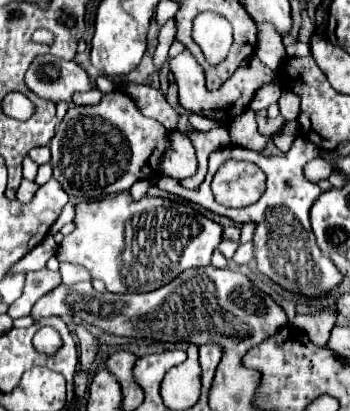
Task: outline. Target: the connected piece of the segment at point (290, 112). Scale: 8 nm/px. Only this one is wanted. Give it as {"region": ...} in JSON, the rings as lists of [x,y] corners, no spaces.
{"region":[[[282,90],[278,104],[280,104],[280,114],[286,120],[298,118],[298,114],[300,114],[300,96],[298,94],[294,94],[292,90]]]}

